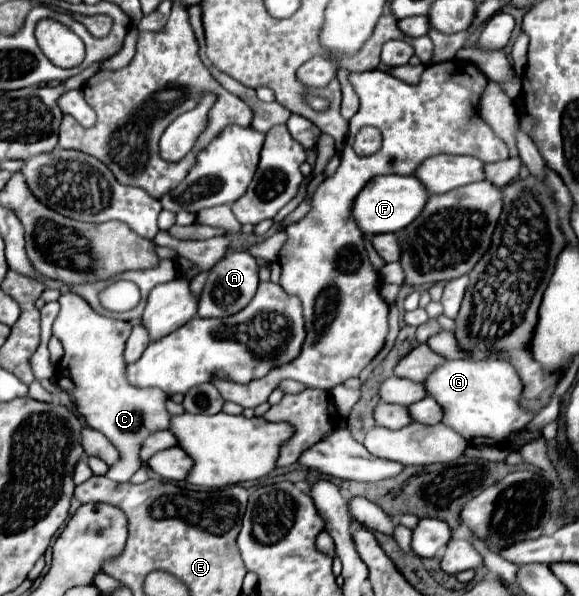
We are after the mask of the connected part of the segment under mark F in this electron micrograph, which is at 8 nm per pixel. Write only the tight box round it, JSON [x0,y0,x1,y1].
[351,174,429,234]

